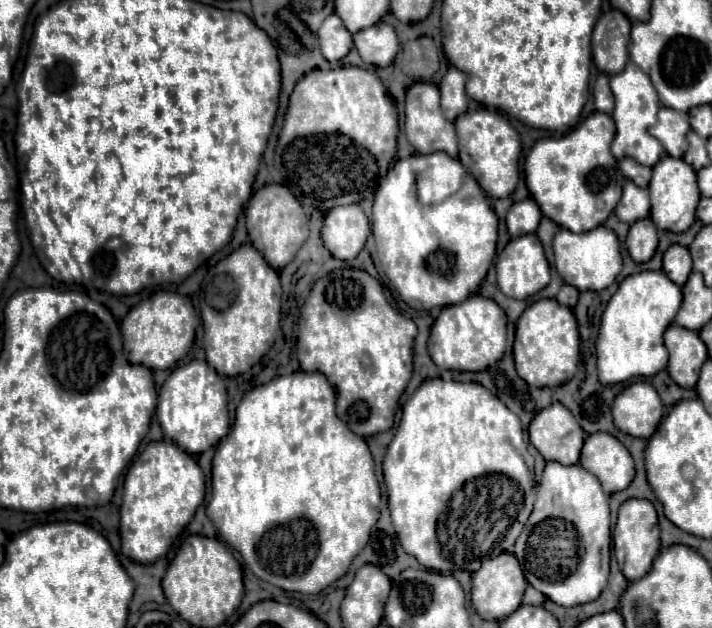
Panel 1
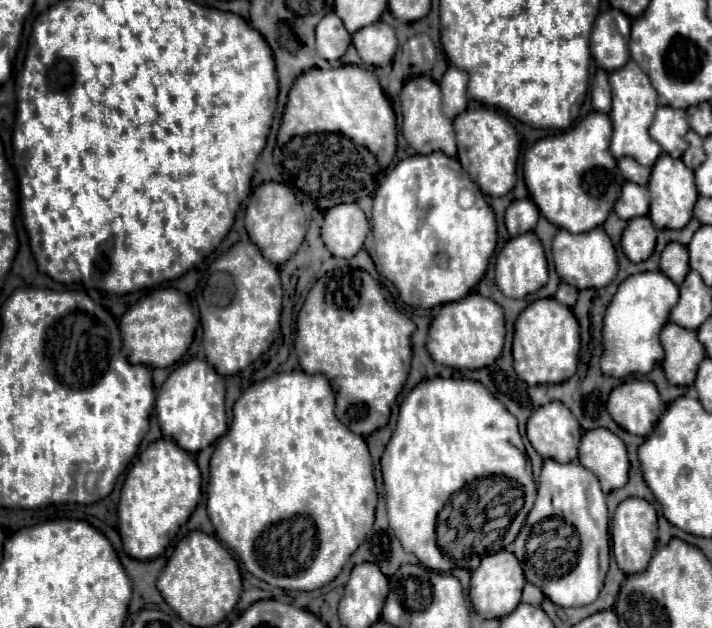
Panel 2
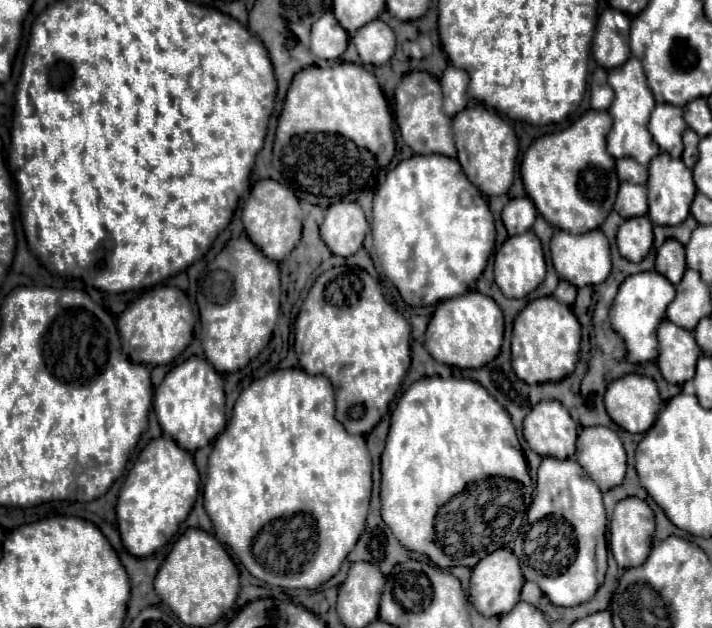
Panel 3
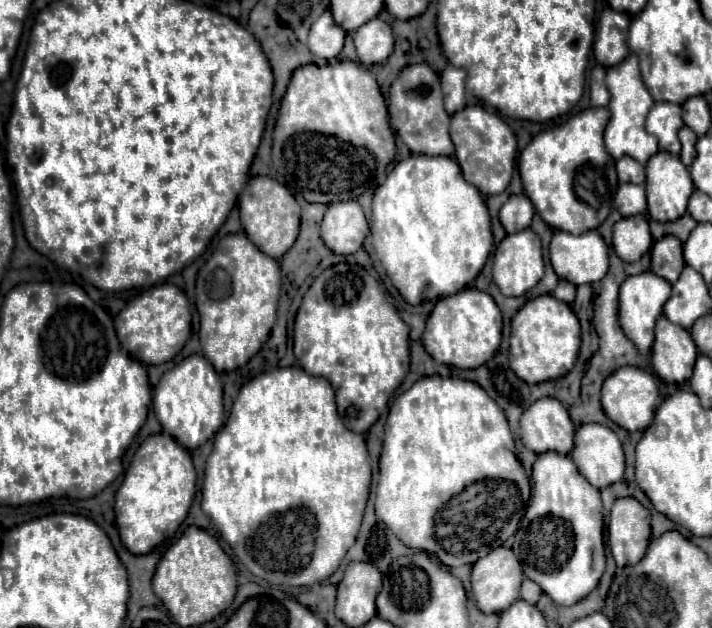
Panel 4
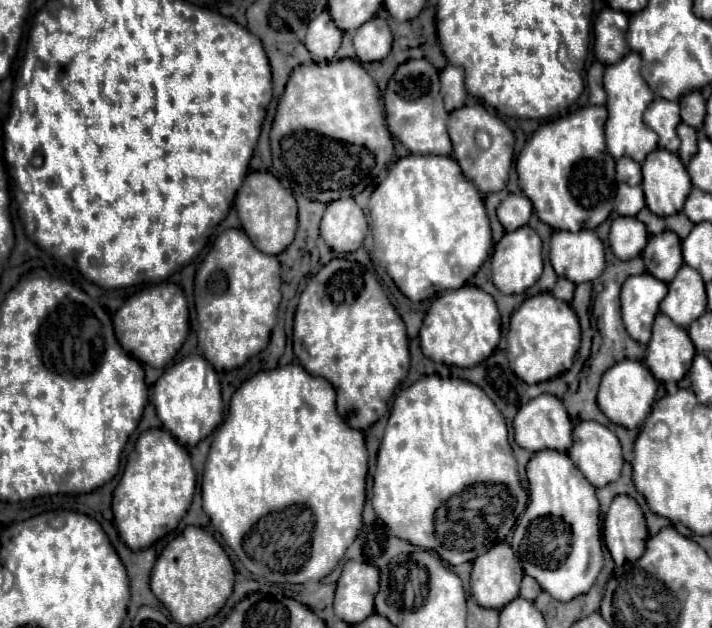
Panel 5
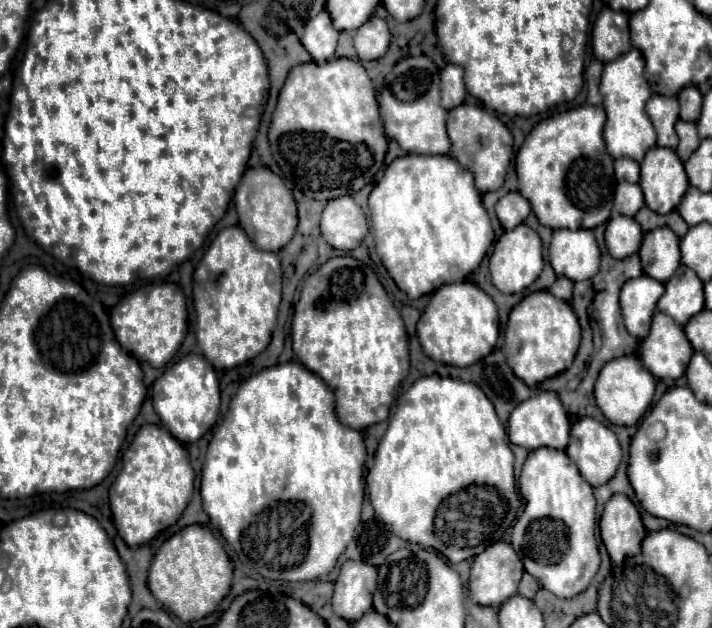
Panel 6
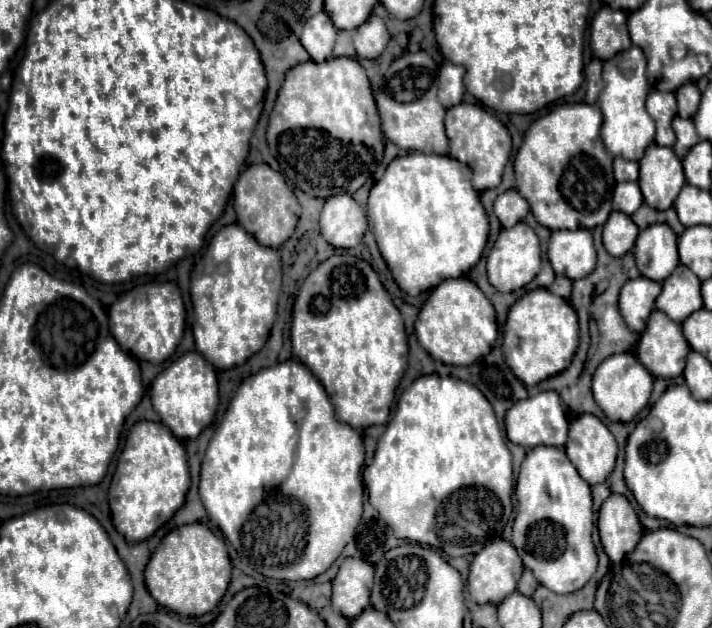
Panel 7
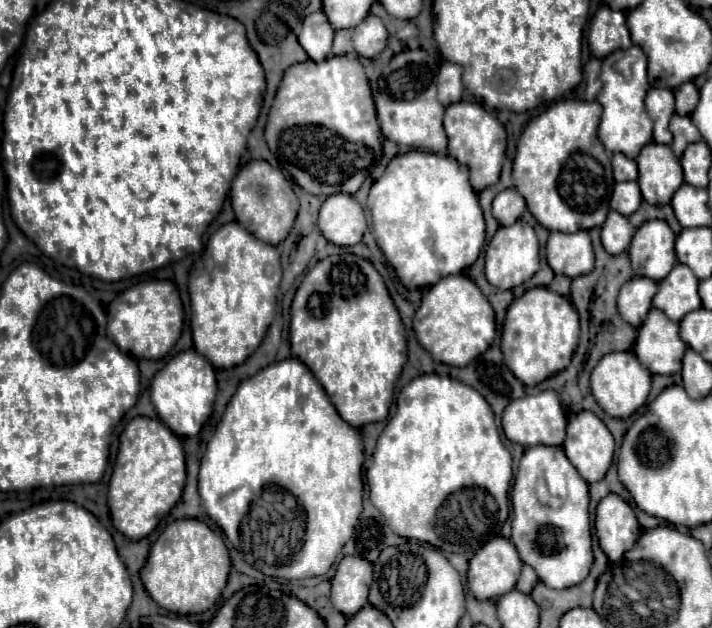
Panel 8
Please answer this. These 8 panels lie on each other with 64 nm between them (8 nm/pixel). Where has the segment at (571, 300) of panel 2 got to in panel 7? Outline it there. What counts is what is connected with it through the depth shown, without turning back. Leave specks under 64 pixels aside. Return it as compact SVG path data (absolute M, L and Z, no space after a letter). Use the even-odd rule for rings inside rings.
M558 276L554 280L554 284L550 286L550 290L556 294L556 296L562 296L562 298L570 298L570 292L572 292L572 280L568 280L566 276Z

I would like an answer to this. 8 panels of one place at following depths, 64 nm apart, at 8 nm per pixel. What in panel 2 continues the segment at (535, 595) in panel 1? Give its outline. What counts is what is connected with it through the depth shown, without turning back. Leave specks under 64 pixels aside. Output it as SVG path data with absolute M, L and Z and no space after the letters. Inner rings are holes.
M526 584L524 586L524 596L522 596L522 602L526 604L532 604L532 606L540 606L544 600L544 594L534 586L534 584Z

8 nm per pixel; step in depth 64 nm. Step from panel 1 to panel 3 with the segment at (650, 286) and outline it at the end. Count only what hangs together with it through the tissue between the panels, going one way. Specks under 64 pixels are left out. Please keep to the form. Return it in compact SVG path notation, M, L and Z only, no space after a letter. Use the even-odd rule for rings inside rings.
M654 270L632 274L620 284L620 290L610 308L610 326L624 342L624 350L626 350L624 360L626 362L644 364L644 362L656 360L656 356L658 356L656 328L666 318L666 308L674 298L676 298L674 284Z

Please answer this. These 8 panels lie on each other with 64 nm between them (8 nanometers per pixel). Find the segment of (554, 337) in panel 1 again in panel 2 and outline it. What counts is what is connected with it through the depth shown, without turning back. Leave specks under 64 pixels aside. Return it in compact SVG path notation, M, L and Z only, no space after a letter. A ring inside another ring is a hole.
M554 298L536 300L518 316L514 328L514 370L526 384L560 384L574 376L580 352L580 328L568 306Z

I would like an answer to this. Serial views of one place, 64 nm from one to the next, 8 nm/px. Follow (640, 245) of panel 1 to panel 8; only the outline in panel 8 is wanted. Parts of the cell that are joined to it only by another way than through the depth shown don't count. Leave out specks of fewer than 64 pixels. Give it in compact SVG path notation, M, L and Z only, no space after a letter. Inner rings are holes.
M616 210L608 212L608 220L602 224L602 244L608 254L616 256L628 250L636 228Z

